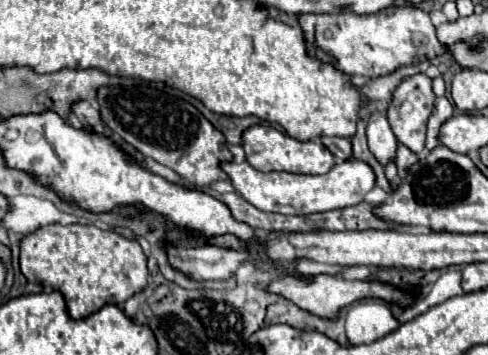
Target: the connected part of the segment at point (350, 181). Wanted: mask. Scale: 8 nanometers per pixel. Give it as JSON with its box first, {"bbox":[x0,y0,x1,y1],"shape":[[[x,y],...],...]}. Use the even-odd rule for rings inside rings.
{"bbox":[220,160,376,216],"shape":[[[246,160],[242,164],[222,162],[220,168],[228,174],[228,180],[232,182],[234,190],[246,202],[250,202],[252,206],[264,212],[278,212],[278,214],[292,214],[292,216],[306,216],[306,214],[328,212],[328,210],[360,204],[376,184],[372,168],[360,160],[340,162],[322,176],[304,176],[304,174],[290,174],[290,172],[264,174],[254,166],[250,166]]]}

